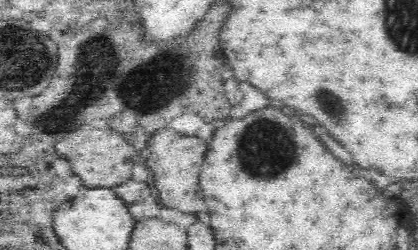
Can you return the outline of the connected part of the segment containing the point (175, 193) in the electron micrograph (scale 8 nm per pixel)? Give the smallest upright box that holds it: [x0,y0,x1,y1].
[145,126,209,215]

